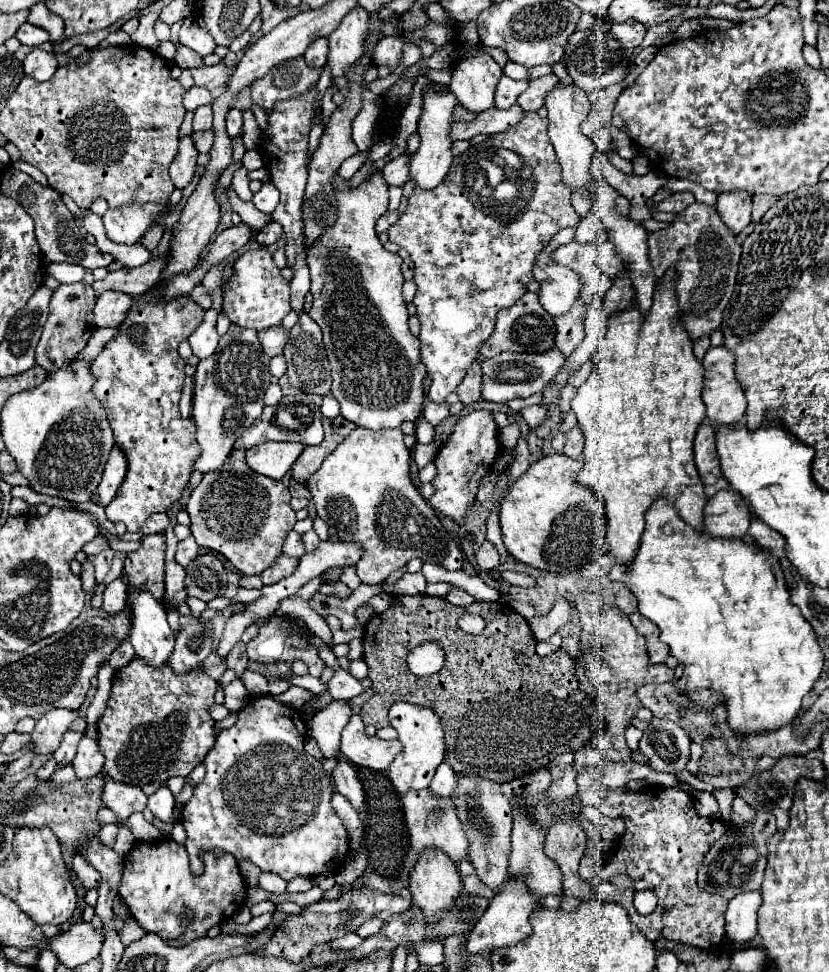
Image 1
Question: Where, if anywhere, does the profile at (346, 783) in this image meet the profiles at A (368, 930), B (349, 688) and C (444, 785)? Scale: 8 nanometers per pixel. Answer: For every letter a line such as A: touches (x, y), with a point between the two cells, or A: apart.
A: apart
B: apart
C: apart

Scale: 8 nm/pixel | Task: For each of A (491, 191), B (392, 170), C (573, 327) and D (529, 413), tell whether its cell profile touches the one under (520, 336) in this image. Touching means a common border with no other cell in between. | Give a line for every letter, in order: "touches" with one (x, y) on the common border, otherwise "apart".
A: touches (495, 319)
B: apart
C: touches (555, 331)
D: apart

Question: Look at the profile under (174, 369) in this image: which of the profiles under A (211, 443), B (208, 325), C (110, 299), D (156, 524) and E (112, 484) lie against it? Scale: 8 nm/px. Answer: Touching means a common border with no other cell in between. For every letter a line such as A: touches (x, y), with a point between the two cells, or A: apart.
A: touches (196, 441)
B: touches (197, 327)
C: touches (126, 313)
D: touches (151, 514)
E: touches (125, 475)

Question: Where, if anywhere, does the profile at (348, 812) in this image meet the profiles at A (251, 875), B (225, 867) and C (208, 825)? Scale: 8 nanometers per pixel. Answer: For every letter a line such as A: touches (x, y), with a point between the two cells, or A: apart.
A: apart
B: apart
C: touches (340, 818)

